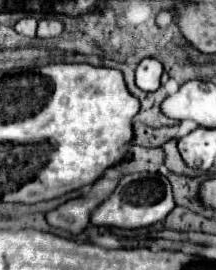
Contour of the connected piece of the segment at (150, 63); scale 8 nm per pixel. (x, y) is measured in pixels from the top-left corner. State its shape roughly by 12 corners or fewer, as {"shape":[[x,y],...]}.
{"shape":[[154,58],[136,68],[136,84],[144,92],[160,88],[164,68]]}

